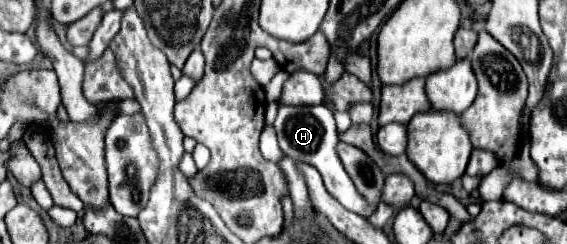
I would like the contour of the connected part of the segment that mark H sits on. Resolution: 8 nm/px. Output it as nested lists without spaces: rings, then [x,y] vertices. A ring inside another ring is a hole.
[[[324,104],[318,106],[318,110],[312,108],[292,108],[292,106],[280,106],[276,122],[274,122],[276,134],[278,134],[278,146],[282,148],[282,152],[290,158],[294,158],[296,162],[304,162],[314,166],[320,174],[322,180],[326,184],[326,190],[344,206],[350,208],[350,212],[356,212],[364,218],[372,216],[376,206],[372,206],[354,186],[354,182],[350,180],[350,176],[346,174],[346,170],[342,168],[342,162],[338,162],[338,154],[334,152],[336,144],[338,144],[338,132],[336,132],[336,122],[334,116],[330,112],[330,108],[326,108]]]

